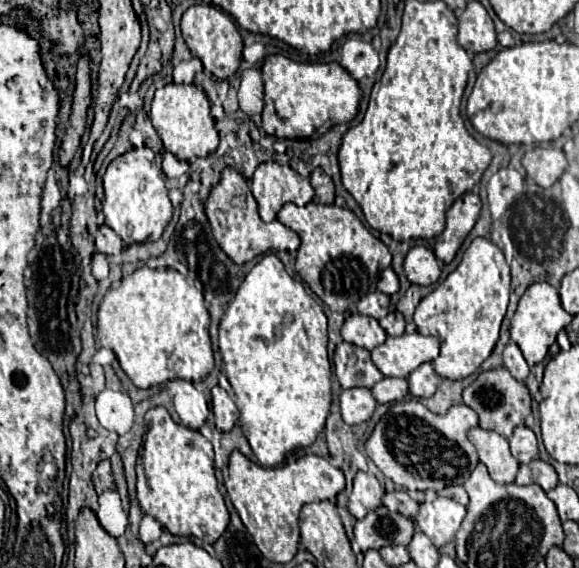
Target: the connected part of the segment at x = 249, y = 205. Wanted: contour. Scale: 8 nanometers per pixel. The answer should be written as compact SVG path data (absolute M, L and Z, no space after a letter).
M225 167L221 171L219 183L211 187L211 193L205 201L205 215L211 223L215 241L237 265L243 265L267 251L297 251L301 243L299 235L285 227L283 223L279 223L277 219L271 223L261 221L255 197L249 189L249 181L237 169L231 167Z

